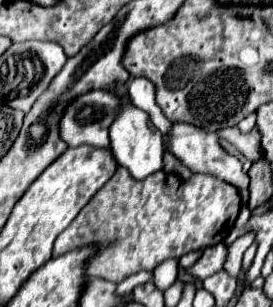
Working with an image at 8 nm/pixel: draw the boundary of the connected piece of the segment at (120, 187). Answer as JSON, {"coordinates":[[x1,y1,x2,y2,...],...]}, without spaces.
{"coordinates":[[117,166,117,172,77,214,69,230,57,238,53,256,93,246,97,254,87,260,85,272,119,284,125,272,155,270,169,258,223,242,235,226,239,206,239,190,209,174,195,172,185,180,179,174,159,170,149,178,135,180,129,170]]}

